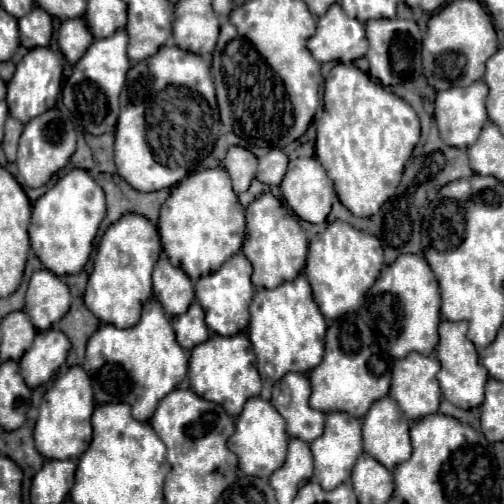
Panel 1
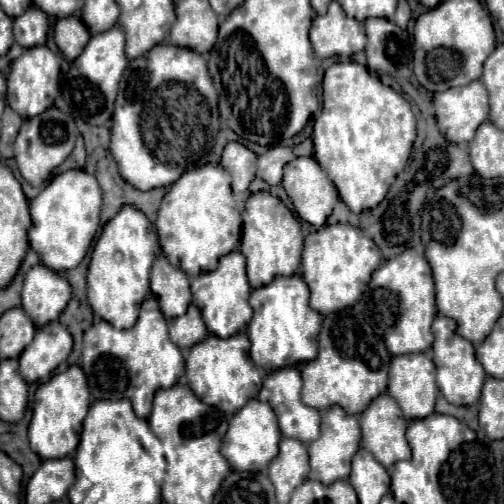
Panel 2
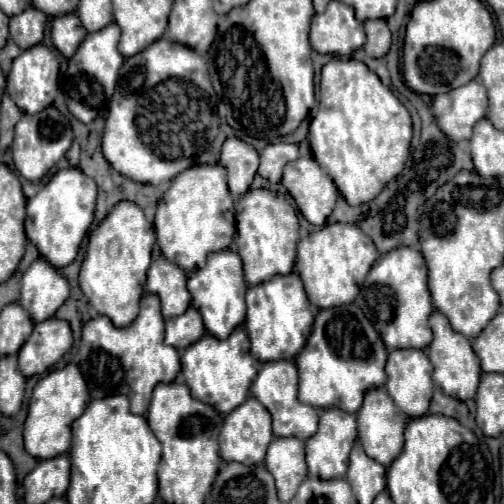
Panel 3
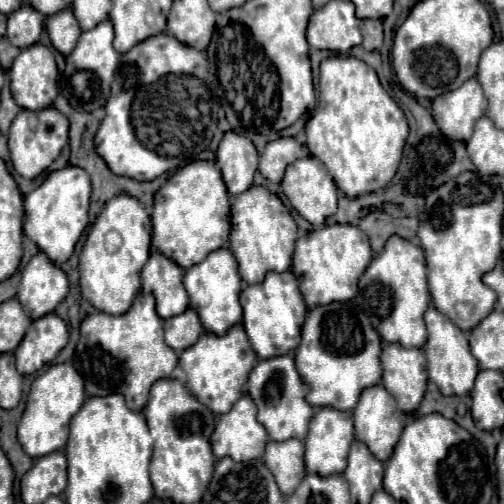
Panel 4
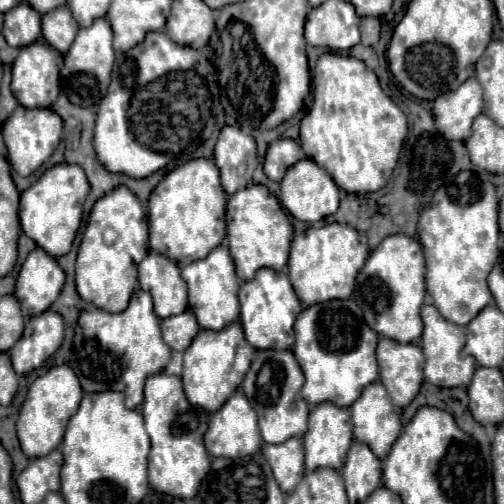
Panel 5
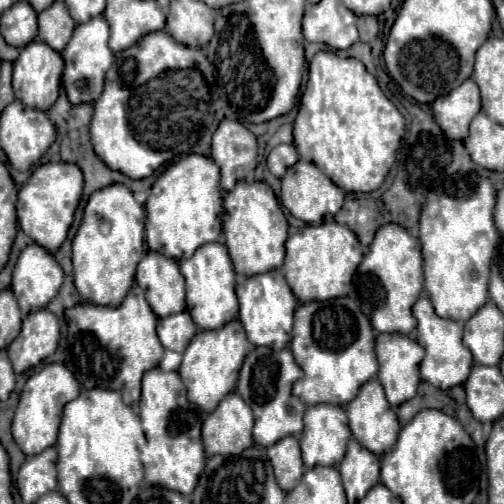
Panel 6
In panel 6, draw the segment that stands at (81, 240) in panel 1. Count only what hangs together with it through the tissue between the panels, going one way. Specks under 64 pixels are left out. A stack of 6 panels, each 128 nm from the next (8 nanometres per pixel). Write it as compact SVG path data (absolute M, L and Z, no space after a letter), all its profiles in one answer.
M48 162L34 170L30 180L20 188L18 194L18 222L26 236L30 236L48 252L56 252L68 236L68 228L74 222L74 212L78 208L84 188L82 170L76 164L68 162Z

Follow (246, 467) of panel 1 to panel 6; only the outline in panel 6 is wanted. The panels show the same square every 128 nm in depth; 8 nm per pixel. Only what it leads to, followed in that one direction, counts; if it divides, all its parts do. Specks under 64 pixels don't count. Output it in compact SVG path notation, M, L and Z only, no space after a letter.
M230 392L204 420L202 440L206 456L238 456L240 452L244 452L244 448L250 448L254 444L252 428L252 410L248 408L248 404L244 404L238 392Z

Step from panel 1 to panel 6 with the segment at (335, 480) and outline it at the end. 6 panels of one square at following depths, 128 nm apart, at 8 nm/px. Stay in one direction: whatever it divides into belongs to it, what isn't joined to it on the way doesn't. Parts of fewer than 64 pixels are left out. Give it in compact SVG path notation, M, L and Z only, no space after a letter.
M314 404L306 408L304 414L304 432L300 438L300 448L302 448L302 460L306 468L314 468L316 464L320 466L338 466L340 460L344 458L344 448L350 440L352 432L348 428L348 418L344 408L334 406L334 404Z

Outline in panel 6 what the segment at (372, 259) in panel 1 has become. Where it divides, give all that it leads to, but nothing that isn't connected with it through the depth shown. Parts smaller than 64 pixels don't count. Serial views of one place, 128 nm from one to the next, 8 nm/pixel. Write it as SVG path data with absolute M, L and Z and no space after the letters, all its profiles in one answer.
M326 222L320 226L306 226L286 240L286 260L282 272L294 292L294 296L308 304L312 300L330 300L346 296L352 288L352 276L362 260L364 252L358 236L342 224Z

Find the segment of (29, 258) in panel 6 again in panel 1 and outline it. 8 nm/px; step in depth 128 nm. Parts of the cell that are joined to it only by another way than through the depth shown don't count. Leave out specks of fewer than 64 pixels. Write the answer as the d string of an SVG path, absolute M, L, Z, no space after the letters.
M42 268L30 278L24 310L38 330L48 330L68 312L70 300L68 286L56 274Z

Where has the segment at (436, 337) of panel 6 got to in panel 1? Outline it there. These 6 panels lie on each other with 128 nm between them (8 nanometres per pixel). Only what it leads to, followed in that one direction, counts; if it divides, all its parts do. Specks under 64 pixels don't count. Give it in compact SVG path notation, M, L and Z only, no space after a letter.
M444 320L440 324L440 342L436 348L436 356L440 360L440 390L448 402L462 410L476 408L484 402L484 386L488 380L488 370L480 364L478 352L474 344L466 338L468 324L466 322L450 322Z

